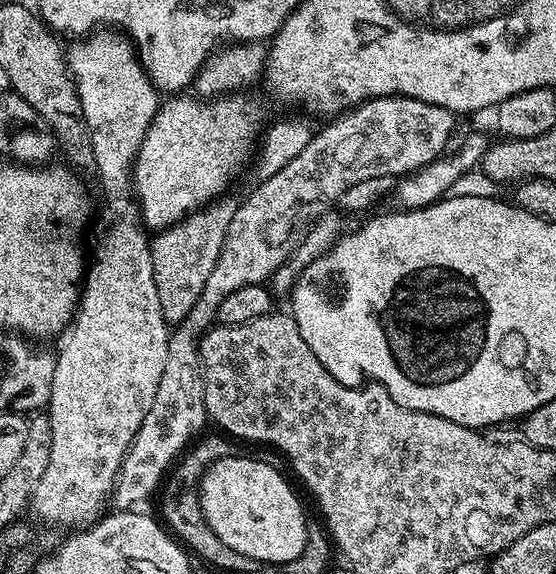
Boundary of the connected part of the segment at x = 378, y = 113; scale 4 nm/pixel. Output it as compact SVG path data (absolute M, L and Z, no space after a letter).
M404 94L370 98L367 102L362 102L359 106L353 106L345 110L343 114L333 117L329 122L332 122L329 126L324 126L321 130L319 127L313 133L310 144L306 144L306 148L302 148L302 152L298 152L298 156L294 156L294 160L290 160L286 168L282 168L282 172L274 172L274 176L270 176L265 182L255 187L257 190L245 202L241 201L237 205L234 220L230 220L230 228L226 232L226 240L218 256L218 264L214 264L214 272L210 272L210 280L206 280L206 288L202 288L202 296L198 296L194 308L190 308L188 315L168 335L166 368L162 368L162 380L158 380L158 392L154 392L154 404L150 404L150 412L146 412L146 420L142 420L122 460L116 485L112 488L110 502L111 505L116 505L113 507L117 511L131 511L139 507L136 505L146 501L152 493L153 497L161 489L170 467L181 457L185 447L201 433L199 430L203 428L204 422L209 421L208 409L204 403L204 366L200 362L200 340L217 321L216 313L218 308L222 308L222 300L226 300L230 292L235 292L238 288L246 288L246 284L267 283L275 271L291 258L297 243L313 222L339 203L342 192L346 192L346 188L354 184L362 184L362 180L371 178L403 176L420 172L423 166L430 165L440 153L443 155L447 151L451 132L458 126L457 115L445 106L426 104L422 100L414 100Z

